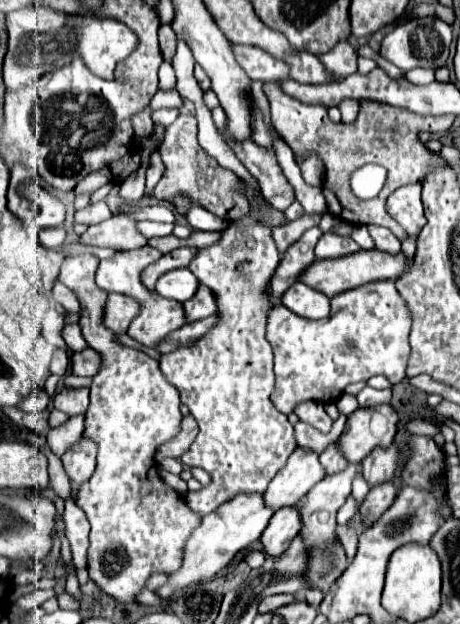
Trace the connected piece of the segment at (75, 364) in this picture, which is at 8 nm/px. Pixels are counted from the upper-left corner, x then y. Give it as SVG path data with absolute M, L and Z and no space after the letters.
M83 349L73 353L71 371L81 377L93 377L99 371L99 355L93 349Z

